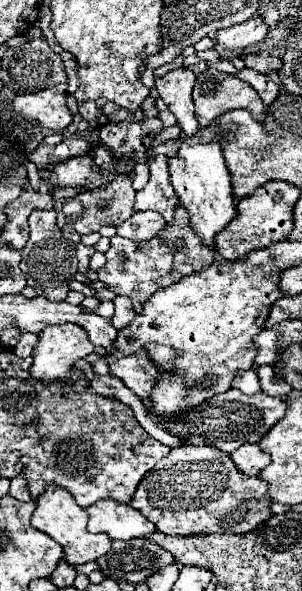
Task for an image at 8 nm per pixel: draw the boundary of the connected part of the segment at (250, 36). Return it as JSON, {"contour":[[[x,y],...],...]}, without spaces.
{"contour":[[[253,17],[241,25],[233,25],[229,29],[221,29],[215,35],[215,41],[223,49],[245,49],[253,43],[259,43],[267,35],[267,27],[261,17]]]}

